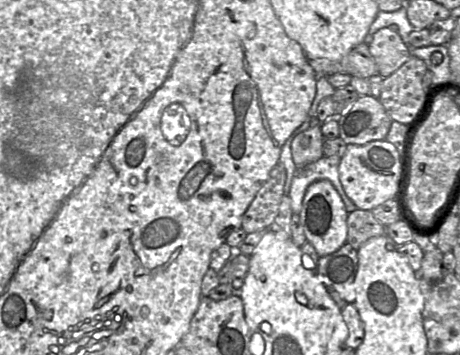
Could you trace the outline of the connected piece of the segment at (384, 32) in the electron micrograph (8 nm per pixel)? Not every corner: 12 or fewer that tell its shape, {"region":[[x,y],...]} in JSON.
{"region":[[378,30],[368,46],[383,78],[411,56],[399,33]]}

